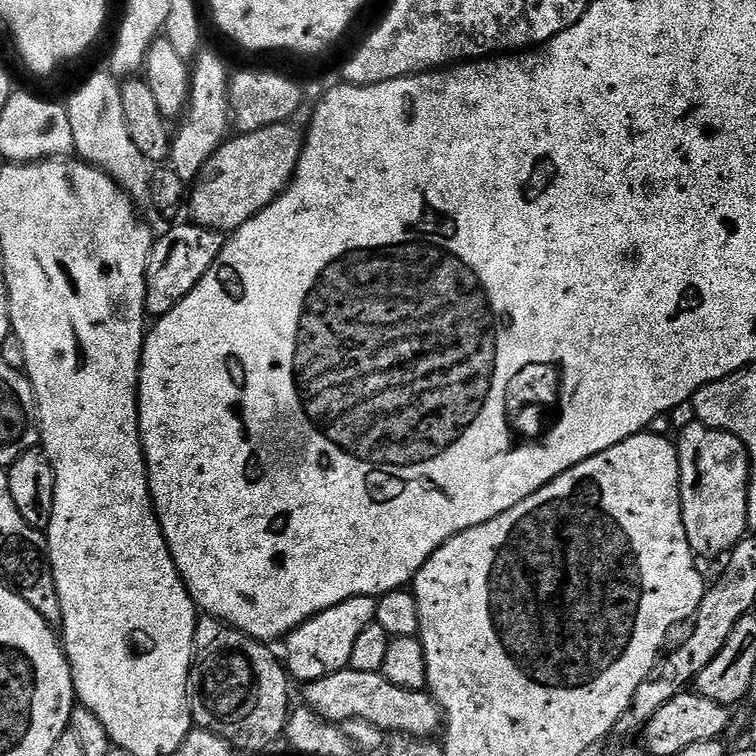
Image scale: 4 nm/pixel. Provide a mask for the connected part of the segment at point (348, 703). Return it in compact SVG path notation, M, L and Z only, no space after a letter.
M346 667L303 685L302 691L303 703L320 719L329 720L332 724L342 726L347 720L361 720L378 726L385 734L417 738L435 737L442 728L442 713L427 691L392 684L380 672L359 672Z

